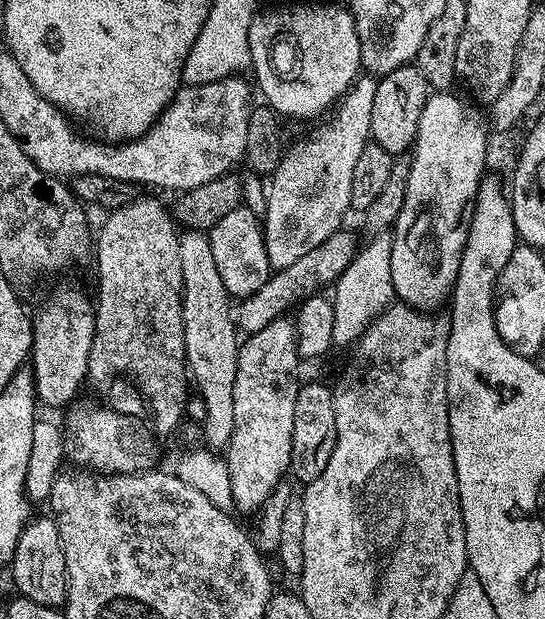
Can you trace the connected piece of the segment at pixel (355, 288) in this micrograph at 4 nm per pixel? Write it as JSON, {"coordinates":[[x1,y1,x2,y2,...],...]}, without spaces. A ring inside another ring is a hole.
{"coordinates":[[379,231,372,236,369,244,362,246,343,273,332,284,331,298,335,309,335,333,333,342,339,348,348,348,356,343,357,336,394,302,391,285,391,245,393,236,389,231]]}

